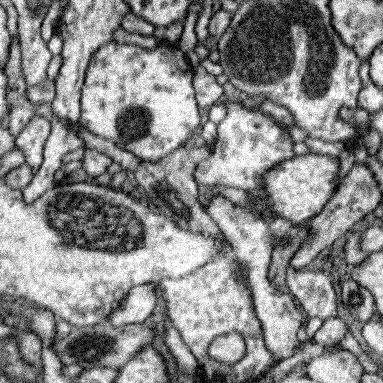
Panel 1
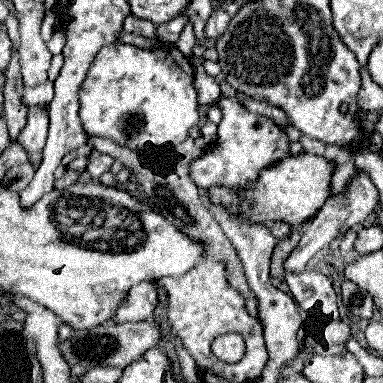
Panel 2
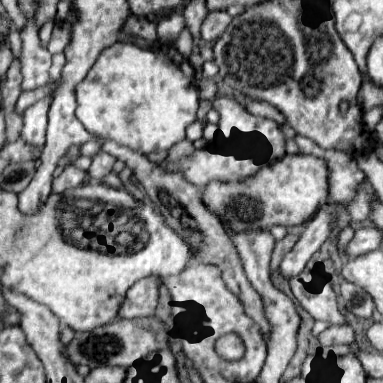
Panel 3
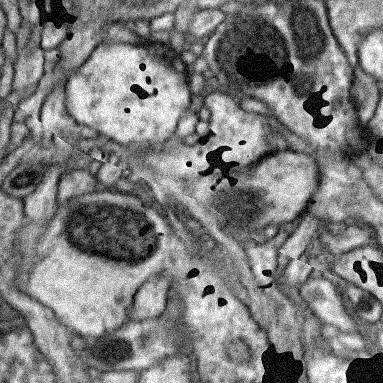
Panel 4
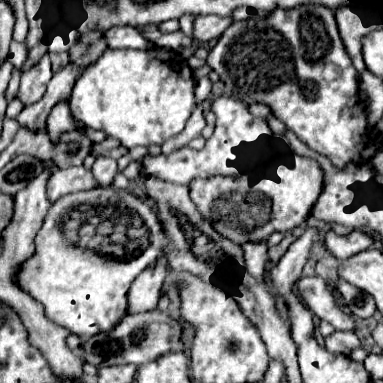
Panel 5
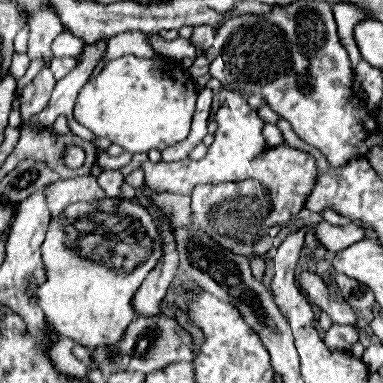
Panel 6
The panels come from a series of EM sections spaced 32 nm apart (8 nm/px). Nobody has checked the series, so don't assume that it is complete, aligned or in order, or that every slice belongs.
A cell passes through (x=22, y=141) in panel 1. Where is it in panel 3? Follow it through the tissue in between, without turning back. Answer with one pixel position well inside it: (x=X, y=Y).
(x=36, y=118)

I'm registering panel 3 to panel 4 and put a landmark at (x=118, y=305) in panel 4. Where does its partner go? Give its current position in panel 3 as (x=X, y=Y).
(x=111, y=301)

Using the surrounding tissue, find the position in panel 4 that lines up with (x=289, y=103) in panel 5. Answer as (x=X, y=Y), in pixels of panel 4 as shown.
(x=282, y=99)

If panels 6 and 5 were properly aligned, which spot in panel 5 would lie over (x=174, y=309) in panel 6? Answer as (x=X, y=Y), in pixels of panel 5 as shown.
(x=171, y=301)

